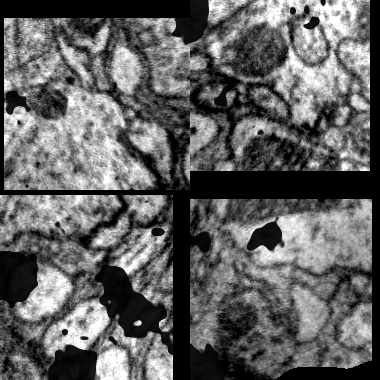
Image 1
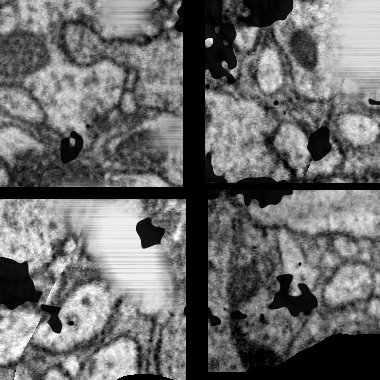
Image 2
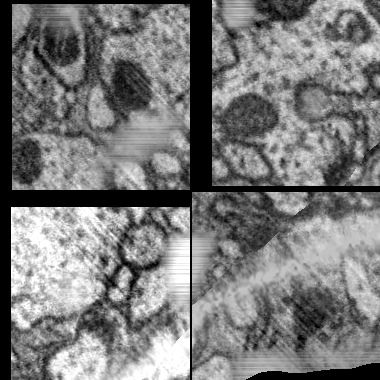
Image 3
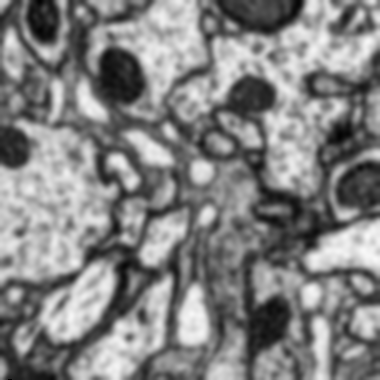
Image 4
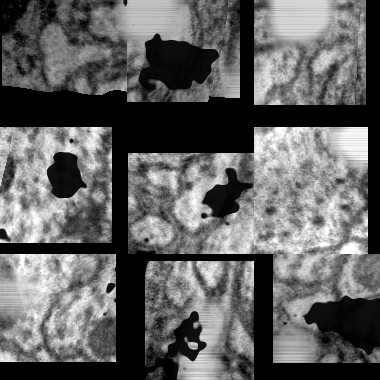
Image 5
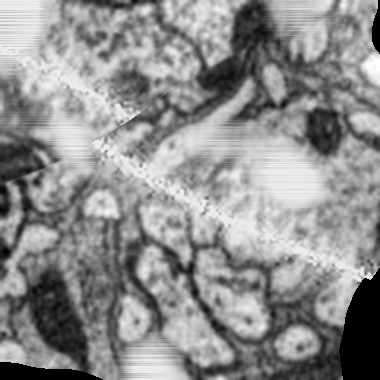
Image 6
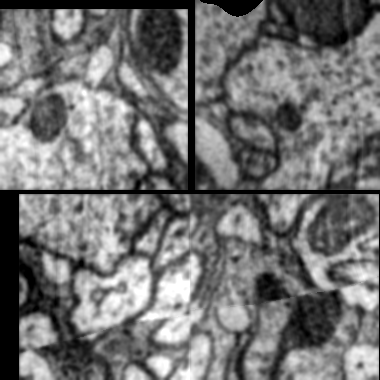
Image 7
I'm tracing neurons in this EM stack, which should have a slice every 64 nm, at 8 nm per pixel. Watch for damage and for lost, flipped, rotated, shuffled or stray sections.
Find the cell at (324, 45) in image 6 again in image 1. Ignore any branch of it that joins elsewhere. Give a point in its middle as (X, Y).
(78, 60)

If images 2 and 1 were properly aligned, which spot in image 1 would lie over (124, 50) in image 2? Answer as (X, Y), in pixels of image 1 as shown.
(351, 50)

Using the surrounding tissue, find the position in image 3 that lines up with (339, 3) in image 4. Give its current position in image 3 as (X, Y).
(332, 13)

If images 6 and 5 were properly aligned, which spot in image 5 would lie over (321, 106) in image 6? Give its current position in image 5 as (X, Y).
(161, 347)

